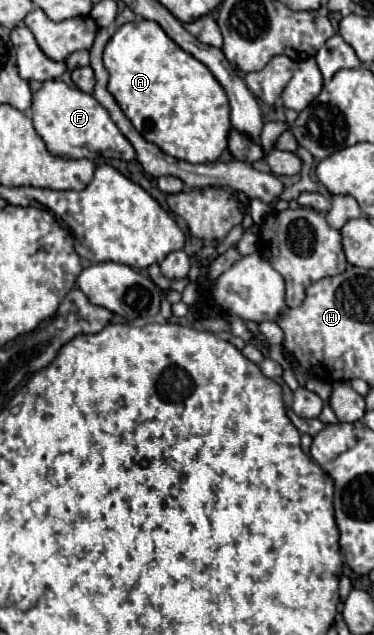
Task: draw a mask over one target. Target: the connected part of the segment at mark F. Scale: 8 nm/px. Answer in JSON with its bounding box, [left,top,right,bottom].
[32,81,136,161]

